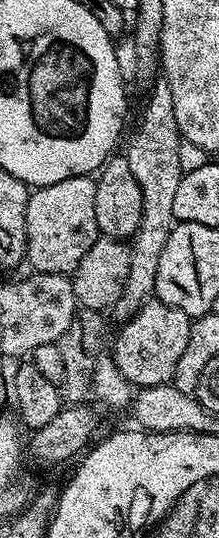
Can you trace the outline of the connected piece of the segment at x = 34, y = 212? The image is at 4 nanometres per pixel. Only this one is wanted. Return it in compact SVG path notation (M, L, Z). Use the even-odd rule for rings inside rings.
M82 174L81 176L73 176L65 180L57 180L57 184L49 184L48 186L40 186L32 189L27 195L27 207L25 208L25 228L27 229L27 257L26 265L31 265L30 269L37 274L65 274L74 275L77 264L81 264L81 256L85 256L85 252L89 252L89 248L93 248L93 244L100 238L99 229L97 228L97 212L93 212L93 200L97 200L97 188L95 187L96 179L94 177Z

